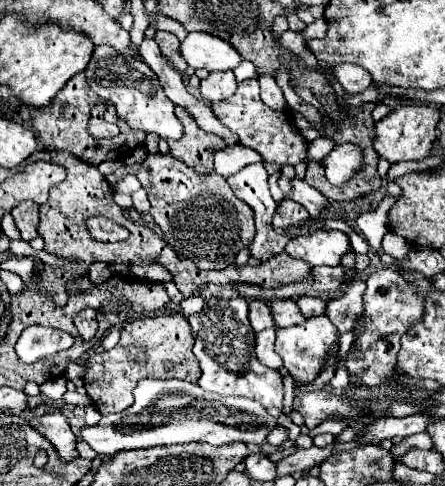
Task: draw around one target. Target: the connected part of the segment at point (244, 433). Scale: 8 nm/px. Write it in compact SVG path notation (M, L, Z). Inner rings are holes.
M144 378L138 382L140 390L134 392L134 404L118 414L102 416L96 426L82 426L78 438L90 444L98 454L114 454L116 450L136 450L152 446L172 446L188 442L208 442L212 446L222 446L230 442L264 444L266 434L276 426L272 418L260 404L248 398L220 396L202 390L198 384L186 380L152 380ZM160 388L160 402L152 390Z

